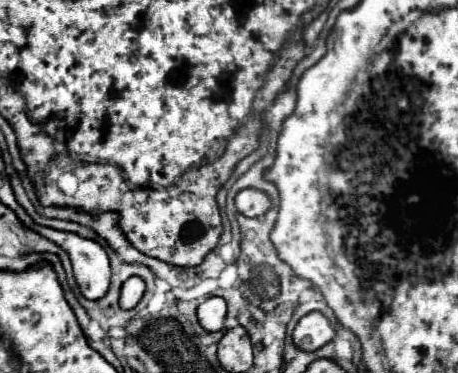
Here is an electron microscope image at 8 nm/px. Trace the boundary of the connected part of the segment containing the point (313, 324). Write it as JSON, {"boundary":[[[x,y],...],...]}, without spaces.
{"boundary":[[[311,312],[303,316],[293,330],[293,344],[303,352],[315,352],[327,342],[331,342],[333,338],[335,332],[329,320],[319,312]]]}

